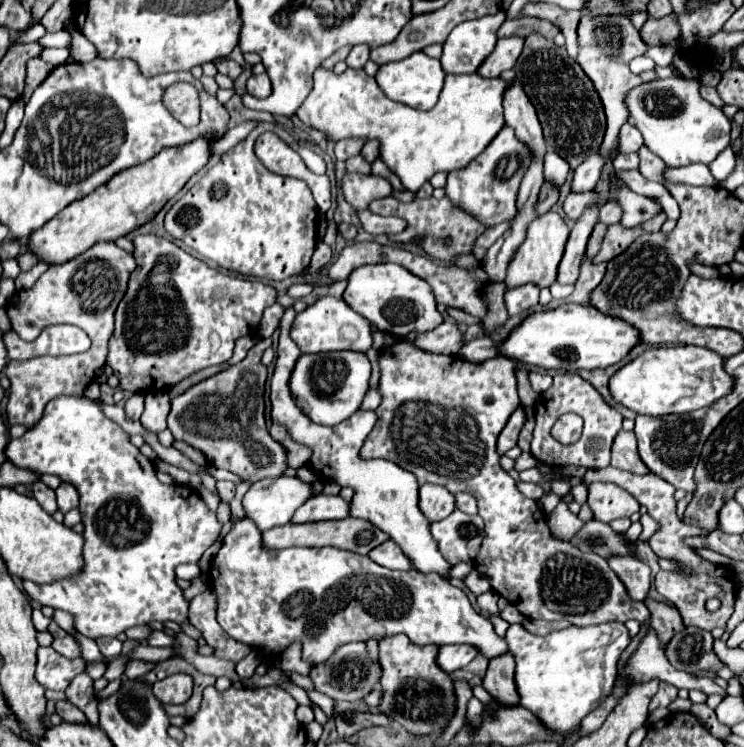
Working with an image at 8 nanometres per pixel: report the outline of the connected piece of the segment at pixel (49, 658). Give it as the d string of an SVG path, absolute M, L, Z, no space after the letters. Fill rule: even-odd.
M52 646L38 648L36 680L48 690L66 690L74 676L86 672L86 660L68 660L60 656Z

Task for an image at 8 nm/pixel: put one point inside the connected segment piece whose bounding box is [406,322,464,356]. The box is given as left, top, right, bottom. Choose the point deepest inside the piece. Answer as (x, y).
(445, 339)

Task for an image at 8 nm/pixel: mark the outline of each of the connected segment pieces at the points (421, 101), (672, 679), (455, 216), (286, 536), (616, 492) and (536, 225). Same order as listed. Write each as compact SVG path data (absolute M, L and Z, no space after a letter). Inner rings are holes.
M416 52L400 62L390 62L390 64L380 66L380 70L376 74L376 82L390 100L426 112L426 110L434 108L434 104L438 102L438 96L444 86L444 76L446 74L440 66L440 60L434 60L434 58L426 56L424 52Z
M654 630L646 634L640 648L634 652L632 660L628 662L628 670L624 674L628 674L624 676L626 682L648 682L652 678L658 678L660 682L668 682L676 688L686 688L686 690L696 688L696 690L702 690L704 694L718 694L718 696L726 694L724 688L714 684L712 678L708 676L694 676L694 674L676 670L668 662L664 650L660 648Z
M388 196L388 198L382 198L382 200L374 200L368 208L370 212L374 214L380 214L380 216L398 216L402 220L408 222L406 230L400 232L400 234L392 234L388 236L392 242L412 242L414 236L424 236L422 242L418 242L420 248L424 248L426 254L430 254L432 258L438 258L438 260L444 260L444 262L450 262L456 254L462 254L462 252L472 252L472 244L474 240L486 230L480 222L476 222L470 214L462 212L460 208L456 206L450 206L450 200L444 196L442 200L436 200L436 198L430 198L430 202L426 200L414 200L414 202L400 202L396 200L394 196ZM450 236L452 238L452 244L446 246L444 244L444 238Z
M344 518L344 520L328 520L328 522L308 522L308 524L284 524L272 530L262 532L264 546L268 548L288 548L288 546L334 546L340 550L352 550L356 554L368 554L372 548L390 540L386 532L368 524L368 520L360 518Z
M594 482L588 486L588 506L600 522L630 518L640 509L634 496L616 484Z
M546 212L544 216L538 216L536 220L532 220L532 224L528 224L528 232L526 232L524 242L516 250L512 264L508 264L506 286L514 288L514 286L520 286L526 282L534 282L540 288L552 286L556 280L556 268L558 268L558 262L564 254L564 246L568 242L568 236L570 236L570 228L566 226L564 218L556 212Z

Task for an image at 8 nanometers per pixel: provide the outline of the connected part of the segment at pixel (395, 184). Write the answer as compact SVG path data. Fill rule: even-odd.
M376 160L376 162L372 164L372 174L386 178L391 183L394 191L402 191L405 189L400 179L386 168L384 162L380 162L380 160Z

